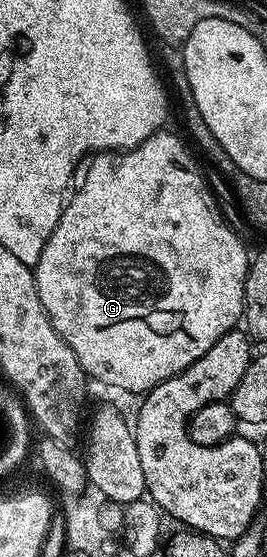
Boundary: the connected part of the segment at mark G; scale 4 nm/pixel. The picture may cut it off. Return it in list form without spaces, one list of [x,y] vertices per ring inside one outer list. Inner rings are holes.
[[[160,132],[149,136],[140,146],[134,146],[131,150],[96,153],[90,162],[91,167],[88,168],[79,191],[66,199],[57,228],[53,228],[37,264],[33,267],[36,291],[40,294],[41,304],[53,328],[76,354],[88,379],[96,378],[107,386],[116,386],[119,390],[132,390],[133,393],[142,395],[157,384],[174,378],[176,374],[189,368],[189,364],[201,360],[201,356],[205,356],[205,352],[209,352],[209,348],[213,348],[213,344],[217,344],[217,340],[221,340],[225,332],[240,325],[249,250],[247,254],[242,240],[231,231],[214,192],[207,187],[198,164],[191,159],[186,144],[177,135]]]

